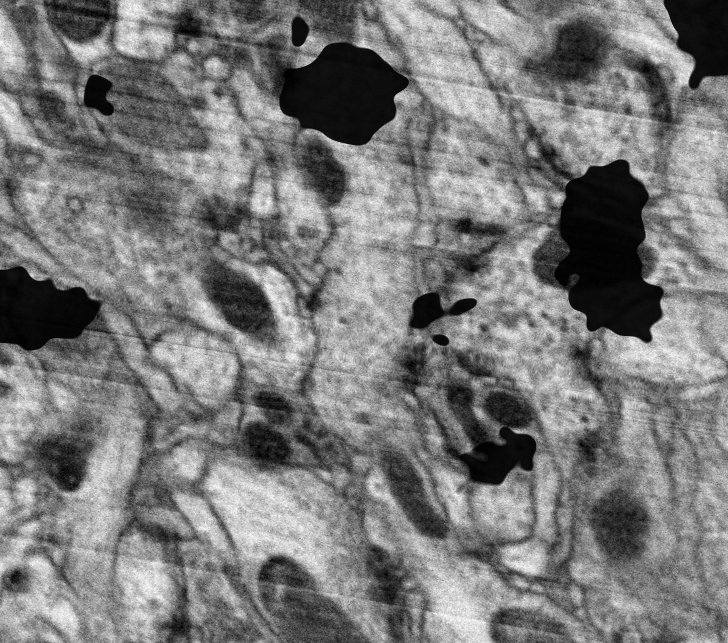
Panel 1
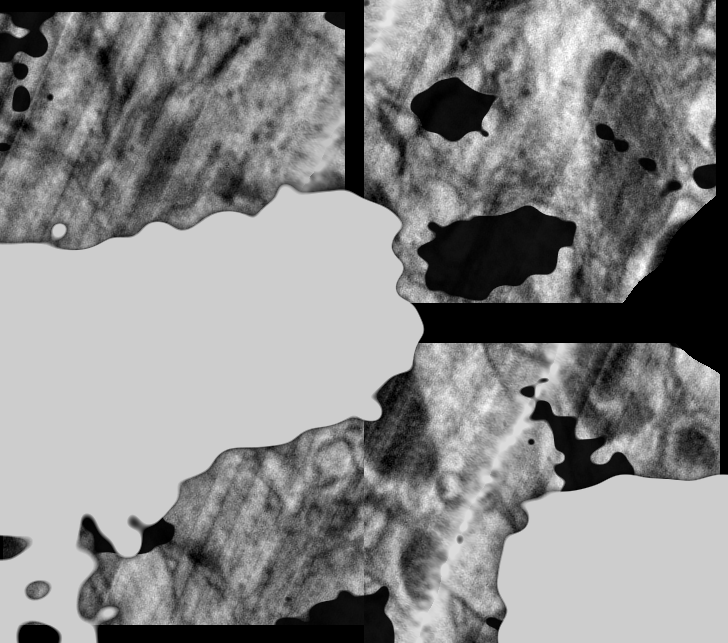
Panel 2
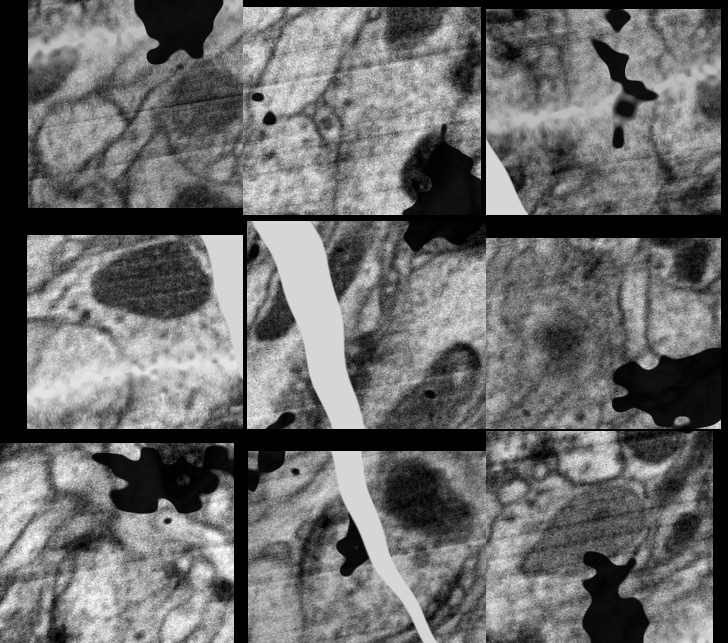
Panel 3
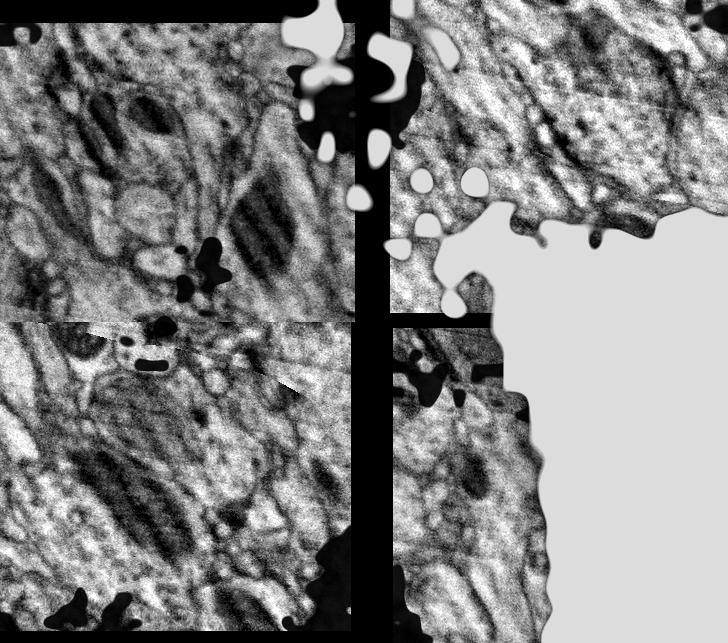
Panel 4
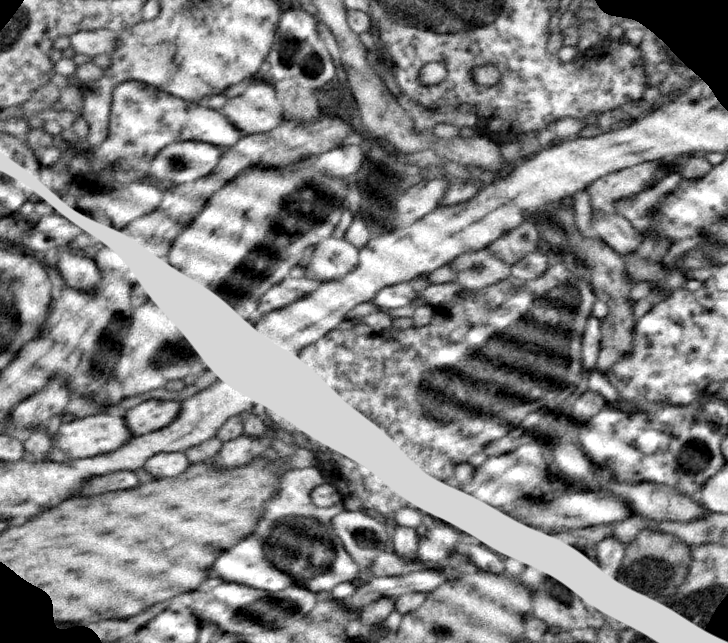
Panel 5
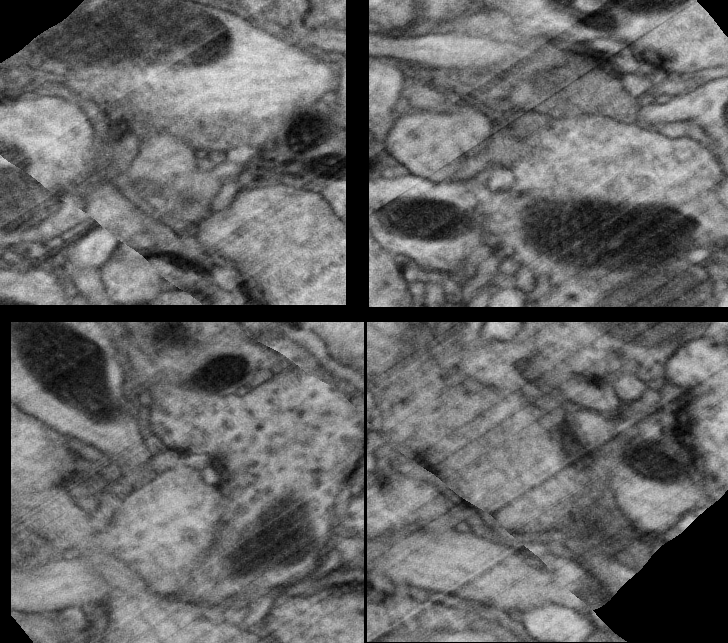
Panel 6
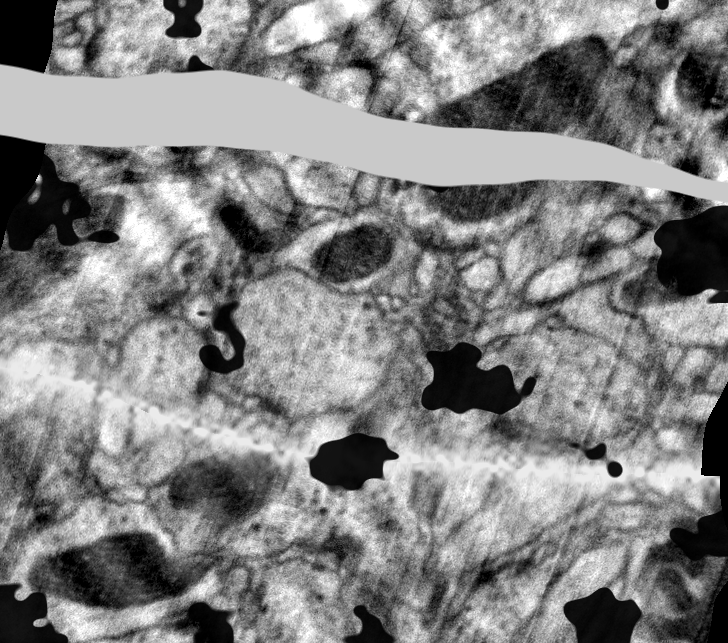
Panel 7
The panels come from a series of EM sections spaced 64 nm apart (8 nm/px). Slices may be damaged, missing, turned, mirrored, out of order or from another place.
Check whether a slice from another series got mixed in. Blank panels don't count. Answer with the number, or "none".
5

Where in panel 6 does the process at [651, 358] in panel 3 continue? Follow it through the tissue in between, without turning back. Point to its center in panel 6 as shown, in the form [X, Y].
[94, 249]

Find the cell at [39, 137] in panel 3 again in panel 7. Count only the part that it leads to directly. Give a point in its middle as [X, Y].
[321, 176]

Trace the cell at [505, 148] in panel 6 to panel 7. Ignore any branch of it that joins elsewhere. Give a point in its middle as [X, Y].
[384, 91]

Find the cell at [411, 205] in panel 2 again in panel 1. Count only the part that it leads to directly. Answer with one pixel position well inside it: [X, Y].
[502, 509]

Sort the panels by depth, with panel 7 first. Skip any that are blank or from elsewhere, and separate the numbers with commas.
7, 2, 6, 4, 1, 3

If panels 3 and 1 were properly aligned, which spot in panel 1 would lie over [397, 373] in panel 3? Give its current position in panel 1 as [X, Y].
[342, 585]

